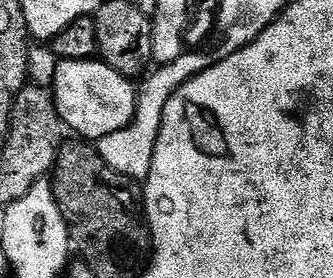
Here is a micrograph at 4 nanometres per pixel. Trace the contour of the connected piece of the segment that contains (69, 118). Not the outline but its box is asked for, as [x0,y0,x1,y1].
[50,57,138,141]

